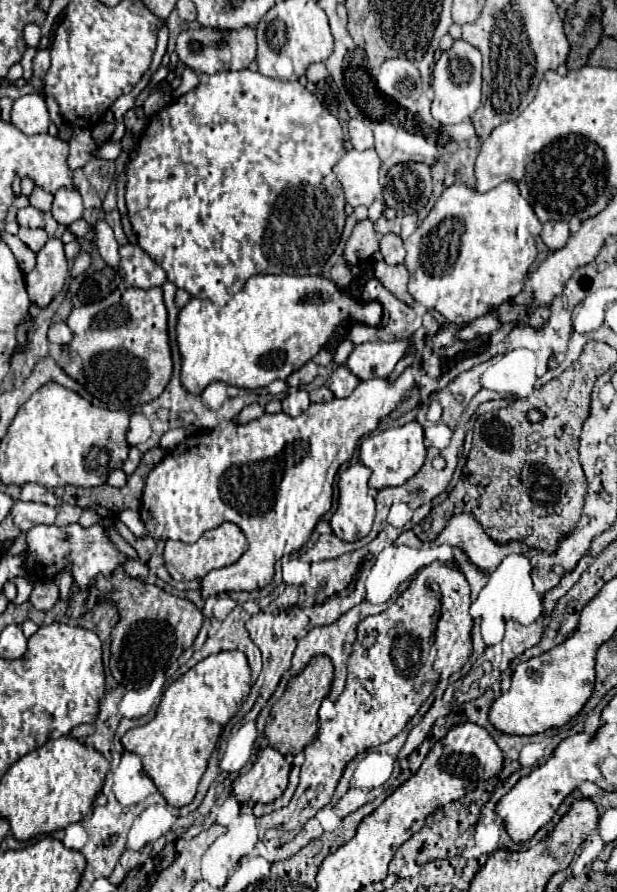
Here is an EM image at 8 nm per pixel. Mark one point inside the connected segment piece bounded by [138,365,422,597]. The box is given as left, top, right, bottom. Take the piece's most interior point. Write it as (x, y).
(273, 477)

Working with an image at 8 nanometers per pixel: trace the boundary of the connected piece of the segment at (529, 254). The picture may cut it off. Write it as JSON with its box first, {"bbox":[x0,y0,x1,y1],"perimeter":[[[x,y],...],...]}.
{"bbox":[404,181,542,325],"perimeter":[[[514,181],[500,183],[486,193],[478,193],[464,183],[452,183],[436,199],[432,211],[406,241],[404,263],[410,271],[408,291],[412,293],[416,303],[424,305],[426,309],[440,311],[446,321],[454,325],[482,317],[502,301],[516,297],[522,291],[528,267],[536,259],[536,237],[540,235],[540,231],[542,223],[538,221],[530,203],[520,195]]]}

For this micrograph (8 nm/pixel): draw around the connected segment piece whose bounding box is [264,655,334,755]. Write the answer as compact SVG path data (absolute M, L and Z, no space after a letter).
M316 655L302 669L302 673L298 673L296 677L292 677L288 681L288 687L286 687L284 695L274 703L274 707L270 711L270 717L268 717L268 723L264 727L264 735L270 739L270 745L274 749L278 749L284 755L294 755L302 747L306 747L308 743L312 743L316 739L318 707L330 691L332 677L334 677L334 667L332 667L330 659L326 659L326 655Z

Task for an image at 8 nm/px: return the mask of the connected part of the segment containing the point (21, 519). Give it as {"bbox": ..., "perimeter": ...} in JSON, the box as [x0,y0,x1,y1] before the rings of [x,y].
{"bbox":[12,501,56,533],"perimeter":[[[16,501],[12,507],[12,521],[22,533],[26,533],[34,525],[52,525],[54,519],[56,519],[54,507],[24,501]]]}

